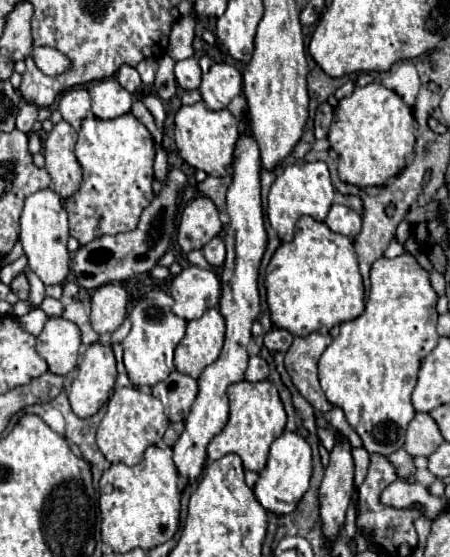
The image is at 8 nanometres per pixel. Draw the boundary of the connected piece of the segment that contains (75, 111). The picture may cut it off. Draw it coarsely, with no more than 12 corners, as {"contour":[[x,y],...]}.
{"contour":[[87,89],[61,95],[59,111],[75,129],[89,115]]}

